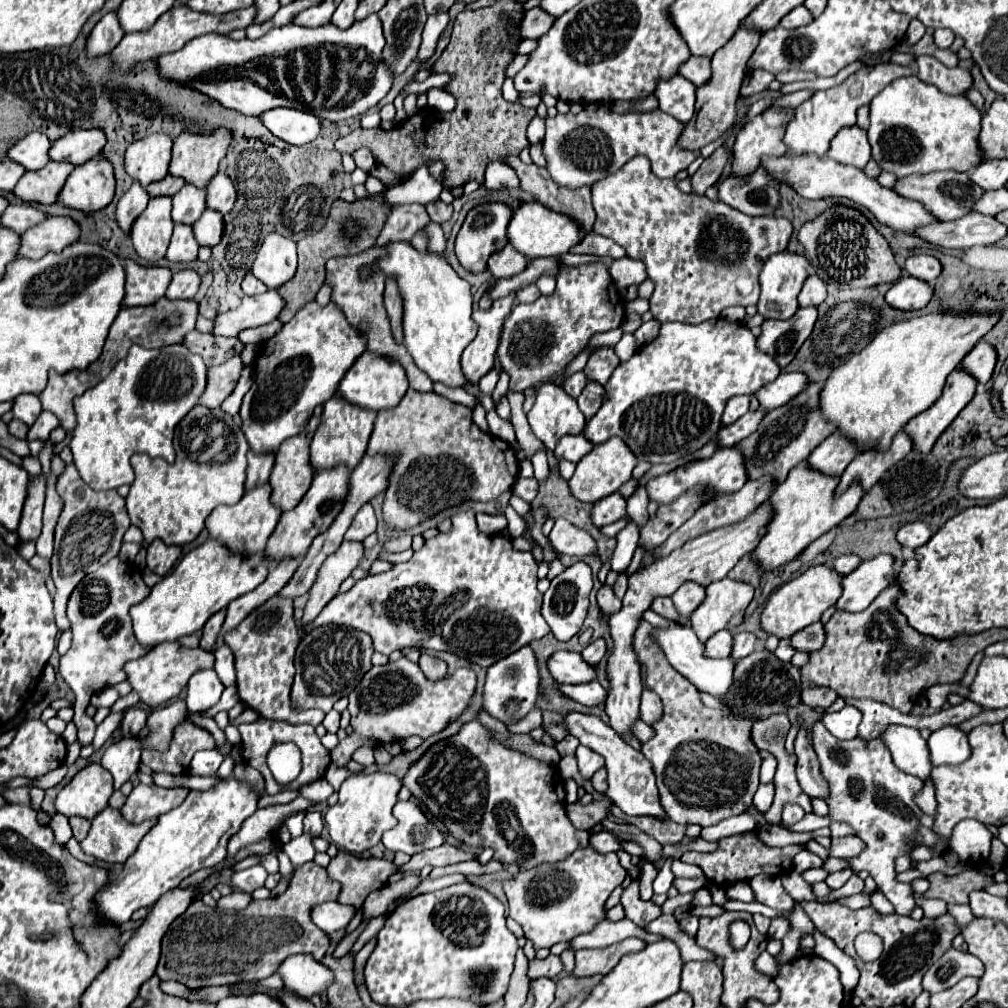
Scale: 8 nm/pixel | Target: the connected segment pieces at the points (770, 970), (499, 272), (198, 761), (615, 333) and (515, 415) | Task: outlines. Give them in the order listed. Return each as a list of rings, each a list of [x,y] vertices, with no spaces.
[[[760,954],[756,960],[756,970],[774,978],[774,974],[778,974],[778,962],[770,954]]]
[[[504,246],[502,250],[494,252],[488,260],[488,270],[494,278],[510,278],[522,272],[528,264],[528,258],[524,254],[518,254],[514,248]]]
[[[202,750],[194,756],[192,766],[190,766],[190,774],[194,776],[214,776],[216,770],[220,768],[224,756],[218,750]]]
[[[616,328],[612,332],[606,332],[606,334],[596,334],[588,346],[616,346],[618,340],[622,338],[622,328]]]
[[[508,392],[508,402],[510,402],[510,408],[512,408],[512,426],[514,426],[514,432],[516,432],[516,438],[518,438],[518,444],[524,448],[526,456],[530,458],[536,450],[544,448],[542,442],[532,434],[530,430],[530,424],[526,420],[526,414],[522,410],[522,402],[524,402],[524,394],[510,394]]]

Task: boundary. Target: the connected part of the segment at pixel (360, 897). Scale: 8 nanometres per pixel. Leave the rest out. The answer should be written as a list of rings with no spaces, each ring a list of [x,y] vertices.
[[[338,852],[338,856],[332,858],[328,866],[328,876],[342,886],[338,902],[354,906],[356,912],[362,908],[366,896],[382,888],[396,872],[400,872],[400,868],[394,862],[358,858],[348,852]]]

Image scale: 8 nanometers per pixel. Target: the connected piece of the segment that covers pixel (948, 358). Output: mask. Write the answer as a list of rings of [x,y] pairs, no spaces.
[[[932,312],[890,324],[824,382],[820,394],[822,416],[838,424],[838,432],[846,438],[886,450],[894,434],[900,432],[908,420],[928,410],[940,398],[946,376],[996,322],[998,314]]]

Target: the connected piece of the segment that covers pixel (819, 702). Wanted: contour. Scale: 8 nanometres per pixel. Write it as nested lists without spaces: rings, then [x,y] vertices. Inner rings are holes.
[[[806,688],[802,692],[802,704],[810,706],[810,708],[828,708],[834,704],[834,700],[838,698],[838,694],[830,688]]]

